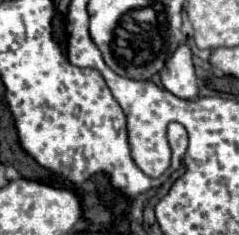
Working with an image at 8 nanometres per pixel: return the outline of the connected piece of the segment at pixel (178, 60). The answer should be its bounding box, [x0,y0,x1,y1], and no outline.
[161,42,199,100]

